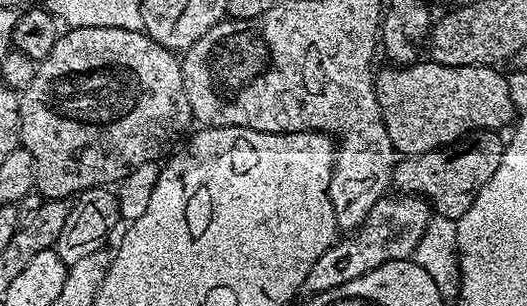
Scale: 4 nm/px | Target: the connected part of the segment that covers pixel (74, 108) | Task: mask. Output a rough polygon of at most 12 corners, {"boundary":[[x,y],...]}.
{"boundary":[[63,30],[21,92],[45,200],[121,183],[192,123],[143,30]]}

